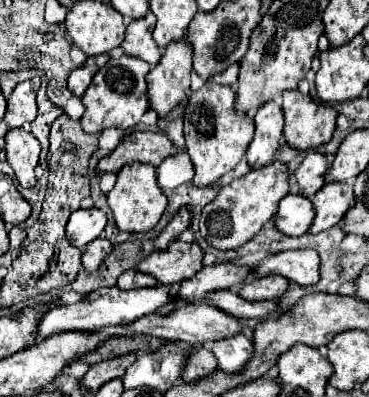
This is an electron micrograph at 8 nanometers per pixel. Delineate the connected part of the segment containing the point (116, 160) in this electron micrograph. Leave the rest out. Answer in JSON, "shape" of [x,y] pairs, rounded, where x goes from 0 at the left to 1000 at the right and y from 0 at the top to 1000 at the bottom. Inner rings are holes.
{"shape":[[[352,332],[331,348],[304,388],[266,408],[266,438],[282,433],[320,433],[347,408],[390,408],[428,418],[444,398],[477,393],[493,383],[488,368],[461,358],[450,338],[428,332]]]}

